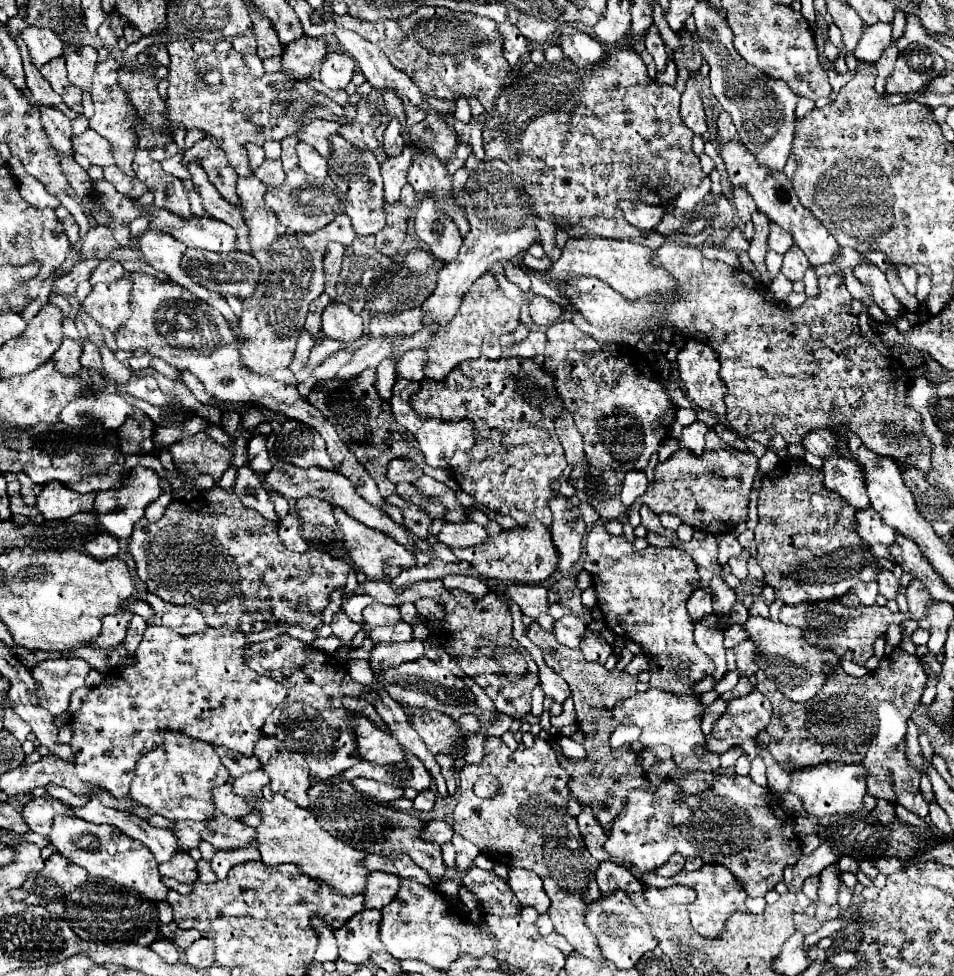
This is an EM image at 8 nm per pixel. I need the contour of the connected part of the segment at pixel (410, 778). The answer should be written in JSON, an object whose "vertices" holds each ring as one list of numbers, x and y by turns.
{"vertices":[[406,754,406,760,402,760,400,764,392,764,392,766,368,764,364,760,344,772,346,780,354,780,358,776,372,778,382,784,392,784,398,788,414,788,416,792,422,792,422,790,430,788,430,784,432,784,428,770,414,754]]}

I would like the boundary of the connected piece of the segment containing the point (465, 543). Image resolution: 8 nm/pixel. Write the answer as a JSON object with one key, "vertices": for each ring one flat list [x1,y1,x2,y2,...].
{"vertices":[[446,522,444,528,440,530,438,538,442,544,446,544,450,548,470,548,472,544,482,544,490,536,484,526,478,526,474,522,466,522,466,524]]}

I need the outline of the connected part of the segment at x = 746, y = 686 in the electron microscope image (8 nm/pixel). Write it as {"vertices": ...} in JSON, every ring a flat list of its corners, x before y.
{"vertices":[[740,676,738,684,734,686,734,690,730,690,730,692,722,694,720,698,722,698,722,700,732,700,732,698,738,698,738,696,744,696,744,694,748,694,752,688,754,688,754,686,752,686,750,678,746,678,746,676]]}

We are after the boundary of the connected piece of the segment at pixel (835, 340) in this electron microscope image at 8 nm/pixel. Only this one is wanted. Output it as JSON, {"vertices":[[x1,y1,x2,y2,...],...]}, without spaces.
{"vertices":[[664,242,656,250,654,262,664,266,678,280,674,294,662,298,646,296,642,300,630,302,624,300,618,292,612,292,608,284,590,276,572,276,568,284,562,284,566,294,572,296,574,306,586,316,588,322,596,326,620,326,620,328,638,328,648,330,646,320,664,306,664,302,678,300,674,306,668,306,664,312,664,322,672,322,674,330,698,338,710,344,720,358,720,378,728,388,726,396,726,422,740,436,750,436,756,430,774,426,788,444,800,444,802,436,814,428,828,428,836,424,846,424,862,444,880,456,892,458,898,466,908,464,908,468,920,466,922,472,928,472,930,466,930,448,932,442,926,440,920,414,914,408,906,406,910,374,908,368,894,356,884,356,858,328,858,316,848,312,852,294,848,292,844,278,840,274,818,278,818,296,808,298,802,306,790,308,782,300,770,296,768,286,756,280,752,274,730,268,724,262,708,260,700,254,696,246,684,246,674,242]]}

